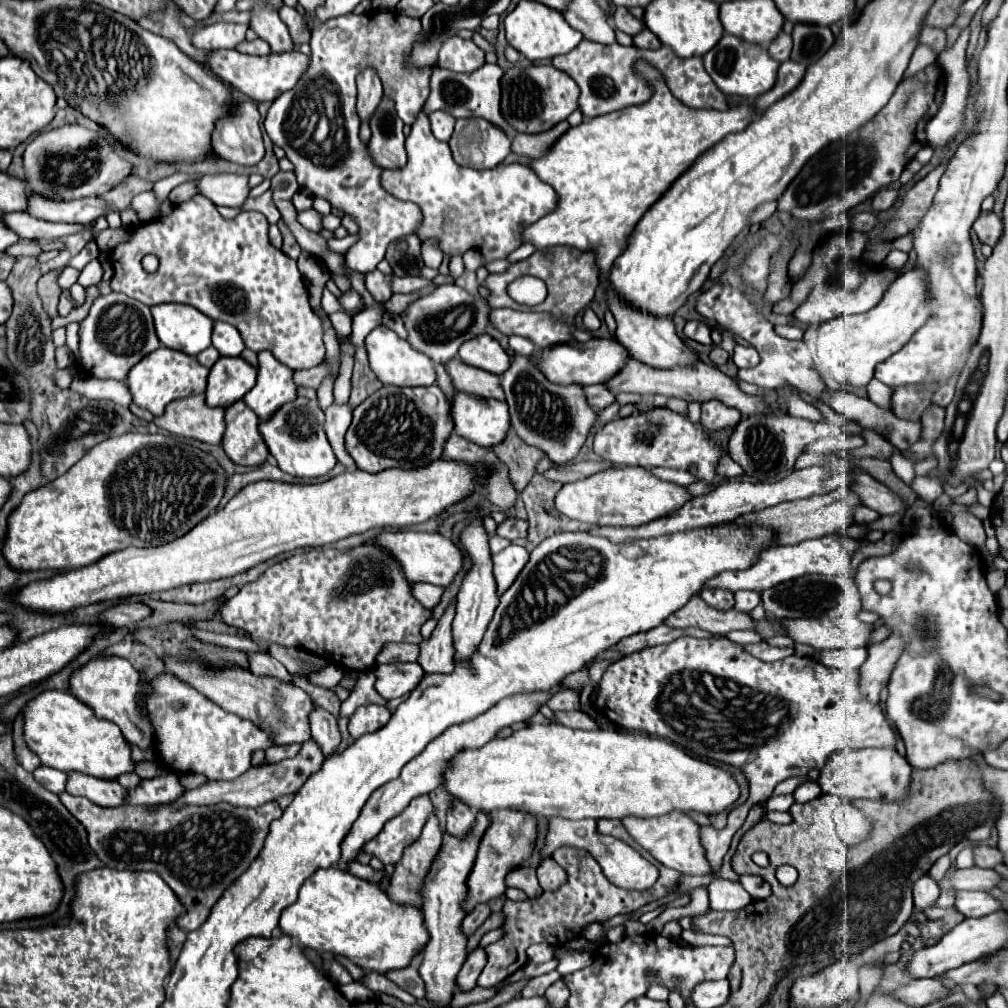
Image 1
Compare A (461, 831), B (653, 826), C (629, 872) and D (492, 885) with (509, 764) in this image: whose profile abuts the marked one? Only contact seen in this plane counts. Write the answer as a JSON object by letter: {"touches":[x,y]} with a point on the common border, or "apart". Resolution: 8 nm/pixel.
{"A":{"touches":[465,804]},"B":{"touches":[657,815]},"C":{"touches":[572,818]},"D":{"touches":[514,809]}}

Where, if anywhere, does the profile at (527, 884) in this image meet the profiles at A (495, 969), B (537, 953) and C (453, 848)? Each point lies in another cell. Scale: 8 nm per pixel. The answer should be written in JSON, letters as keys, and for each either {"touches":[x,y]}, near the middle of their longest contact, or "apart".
{"A":{"touches":[535,897]},"B":"apart","C":"apart"}

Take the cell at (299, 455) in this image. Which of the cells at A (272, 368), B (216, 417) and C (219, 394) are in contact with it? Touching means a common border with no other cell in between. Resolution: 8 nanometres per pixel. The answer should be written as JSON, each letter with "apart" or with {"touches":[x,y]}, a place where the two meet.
{"A":{"touches":[279,408]},"B":"apart","C":"apart"}

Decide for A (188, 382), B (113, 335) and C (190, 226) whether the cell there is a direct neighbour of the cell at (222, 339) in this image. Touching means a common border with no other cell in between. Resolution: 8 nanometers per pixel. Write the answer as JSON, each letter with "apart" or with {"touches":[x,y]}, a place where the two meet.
{"A":"apart","B":"apart","C":{"touches":[235,328]}}

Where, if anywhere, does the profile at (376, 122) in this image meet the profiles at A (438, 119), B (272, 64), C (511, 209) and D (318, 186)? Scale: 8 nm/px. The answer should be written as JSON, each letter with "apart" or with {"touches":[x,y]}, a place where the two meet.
{"A":"apart","B":"apart","C":{"touches":[406,158]},"D":{"touches":[373,159]}}

